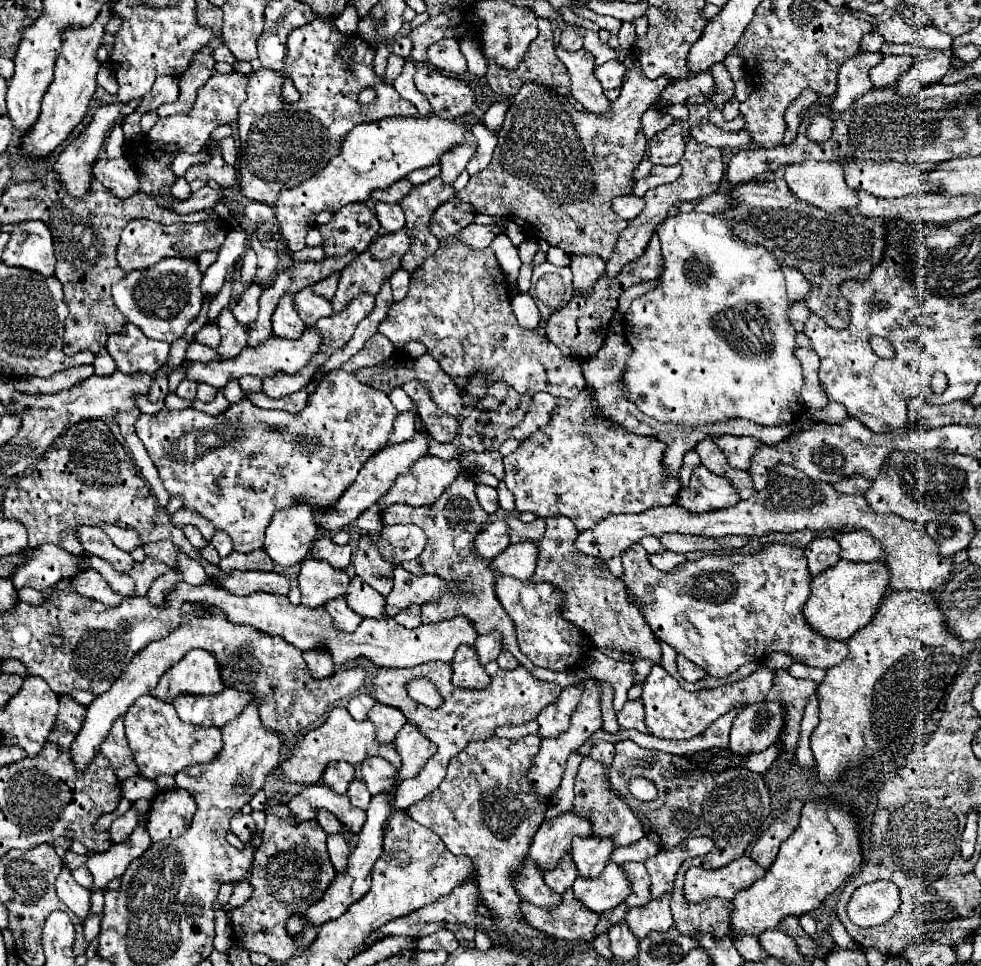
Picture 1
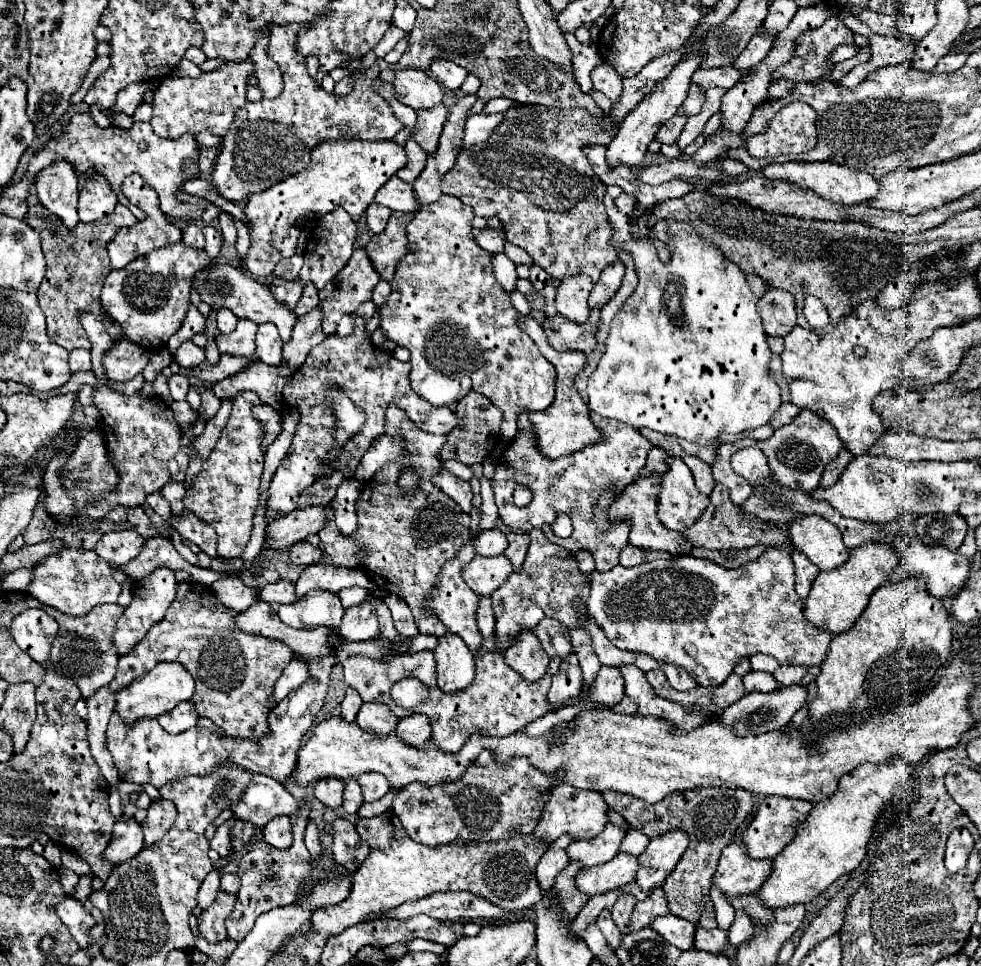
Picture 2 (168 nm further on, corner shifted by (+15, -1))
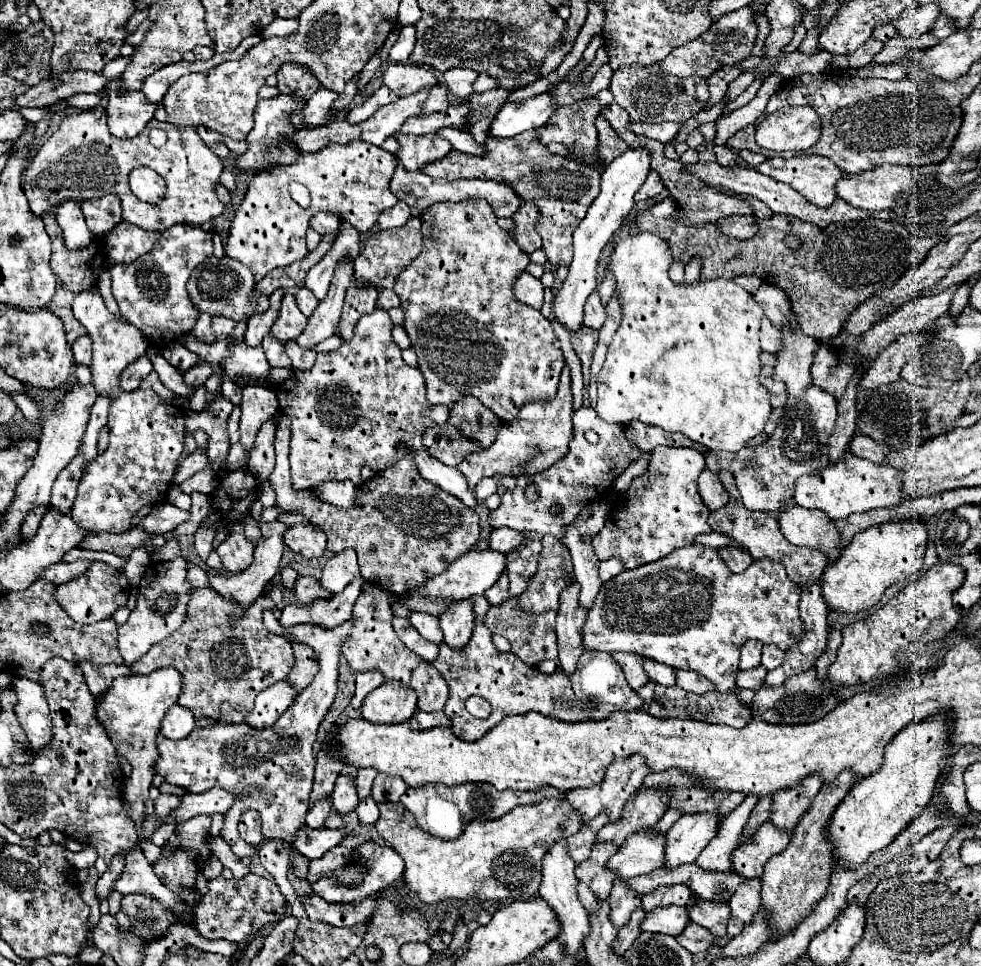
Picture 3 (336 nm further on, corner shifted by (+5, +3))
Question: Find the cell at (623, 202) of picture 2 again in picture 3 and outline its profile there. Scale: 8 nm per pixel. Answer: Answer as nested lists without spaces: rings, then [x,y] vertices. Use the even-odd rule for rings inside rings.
[[[650,171],[648,179],[640,187],[638,195],[634,195],[634,201],[636,203],[644,203],[644,201],[650,201],[650,199],[656,199],[662,193],[662,189],[664,189],[664,183],[662,183],[660,175],[656,171]]]

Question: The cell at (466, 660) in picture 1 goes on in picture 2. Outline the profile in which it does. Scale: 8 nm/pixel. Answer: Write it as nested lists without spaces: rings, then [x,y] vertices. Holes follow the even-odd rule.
[[[444,633],[434,647],[434,655],[442,691],[460,691],[474,681],[474,655],[458,635]]]

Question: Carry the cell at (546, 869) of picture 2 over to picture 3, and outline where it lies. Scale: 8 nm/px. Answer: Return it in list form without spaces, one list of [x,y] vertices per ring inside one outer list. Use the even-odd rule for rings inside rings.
[[[598,815],[598,819],[592,819],[590,823],[586,823],[586,827],[582,827],[582,831],[578,831],[576,835],[572,835],[568,839],[568,853],[574,859],[576,865],[580,865],[584,859],[588,859],[590,849],[594,845],[594,835],[608,823],[606,815]]]

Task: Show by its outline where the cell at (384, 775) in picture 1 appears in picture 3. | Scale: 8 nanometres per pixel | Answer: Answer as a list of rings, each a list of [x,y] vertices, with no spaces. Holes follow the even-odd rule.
[[[378,773],[376,779],[374,779],[374,787],[372,787],[372,799],[376,803],[400,801],[400,795],[404,795],[406,789],[408,787],[406,787],[406,783],[402,783],[402,779]]]

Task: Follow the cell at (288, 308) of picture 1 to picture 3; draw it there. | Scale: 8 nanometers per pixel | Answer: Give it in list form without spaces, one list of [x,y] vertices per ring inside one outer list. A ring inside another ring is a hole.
[[[266,335],[266,339],[262,341],[262,349],[266,353],[266,359],[272,367],[290,367],[290,359],[284,351],[282,341],[278,341],[274,335]]]

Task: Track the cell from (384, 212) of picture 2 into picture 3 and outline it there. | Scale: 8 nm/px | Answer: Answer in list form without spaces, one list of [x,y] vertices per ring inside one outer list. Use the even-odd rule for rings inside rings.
[[[398,201],[394,207],[390,209],[384,209],[380,213],[380,219],[378,219],[378,225],[380,229],[392,229],[392,227],[402,227],[410,217],[410,207],[406,207],[406,203]]]

